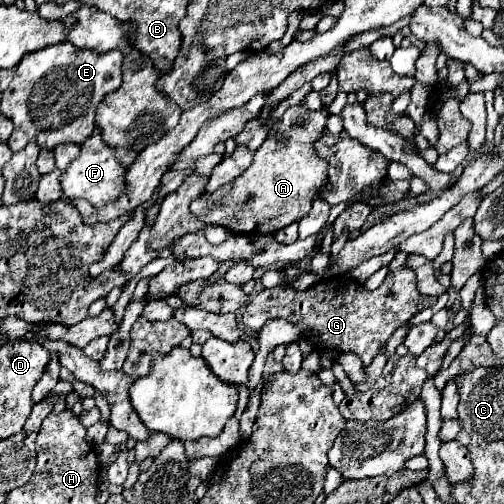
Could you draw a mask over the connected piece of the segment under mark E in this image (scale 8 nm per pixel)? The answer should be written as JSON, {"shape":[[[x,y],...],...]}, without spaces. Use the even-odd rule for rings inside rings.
{"shape":[[[57,43],[51,47],[45,47],[43,51],[35,51],[31,55],[25,55],[17,67],[15,79],[11,81],[9,89],[3,93],[1,101],[1,113],[9,117],[15,123],[15,131],[7,145],[13,153],[23,149],[29,141],[37,141],[41,149],[53,149],[57,143],[73,141],[83,143],[93,127],[95,127],[95,109],[103,101],[103,97],[121,83],[121,61],[123,53],[119,49],[111,49],[107,53],[97,53],[89,49],[77,49],[71,47],[71,43]]]}

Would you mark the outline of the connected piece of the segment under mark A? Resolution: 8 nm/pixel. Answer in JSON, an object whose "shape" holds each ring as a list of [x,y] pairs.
{"shape":[[[295,105],[295,123],[275,123],[265,143],[255,151],[255,163],[227,187],[195,197],[189,205],[191,213],[207,225],[215,223],[247,235],[275,235],[275,231],[303,219],[317,197],[317,187],[327,183],[327,163],[315,155],[313,147],[325,129],[327,117],[327,109],[317,113]]]}

